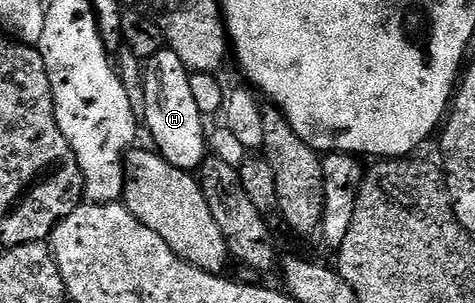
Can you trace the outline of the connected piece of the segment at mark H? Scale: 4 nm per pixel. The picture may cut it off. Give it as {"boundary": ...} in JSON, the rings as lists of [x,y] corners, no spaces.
{"boundary":[[[167,49],[160,51],[153,57],[147,60],[144,71],[144,111],[142,107],[142,119],[148,122],[148,131],[152,134],[152,139],[155,150],[165,159],[170,165],[174,165],[178,169],[189,173],[195,172],[200,164],[206,158],[206,131],[202,122],[202,116],[196,98],[192,92],[192,80],[189,72],[182,65],[182,61],[178,61],[178,53]]]}

